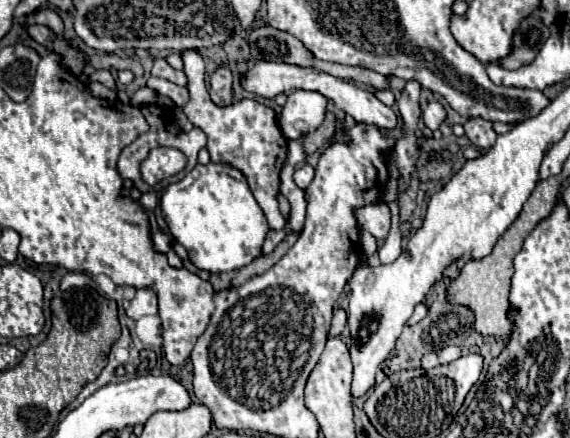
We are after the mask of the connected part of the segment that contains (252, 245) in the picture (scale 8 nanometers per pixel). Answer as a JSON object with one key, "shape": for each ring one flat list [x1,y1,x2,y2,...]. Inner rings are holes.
{"shape":[[197,165,185,175,185,179,167,187,161,197,161,211,163,203,163,215,171,235,189,251,191,263,209,273,229,273,249,265,255,257,259,257,265,235,269,233,267,219,243,173,231,165]]}

